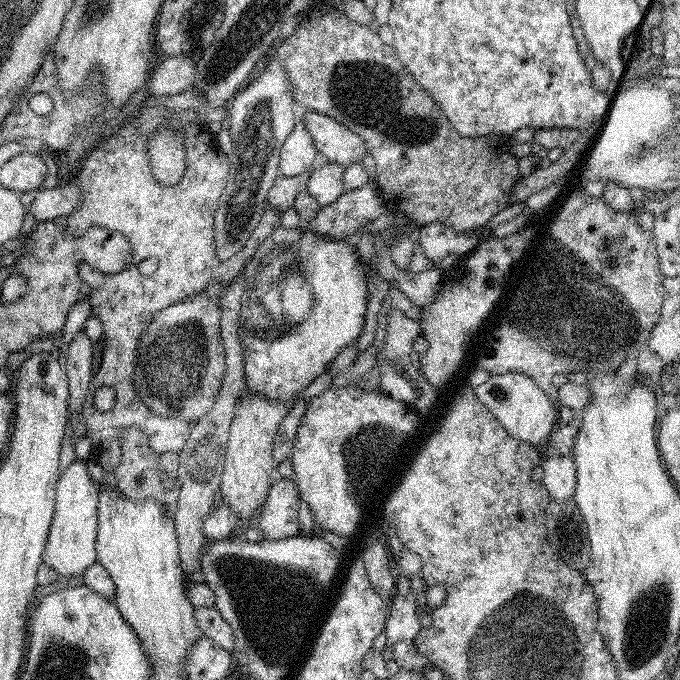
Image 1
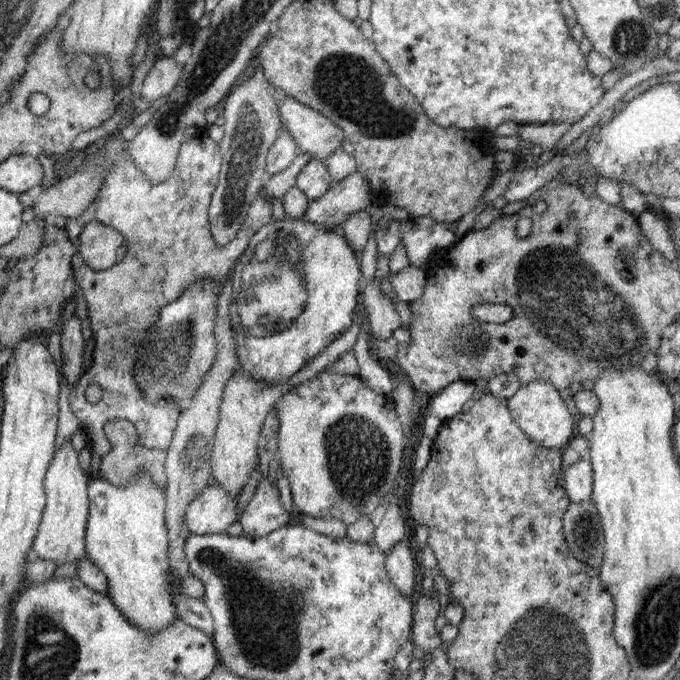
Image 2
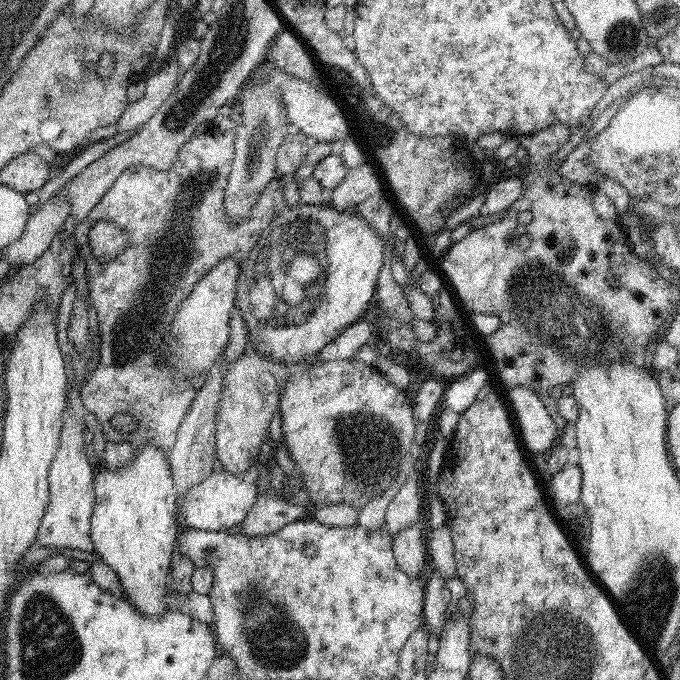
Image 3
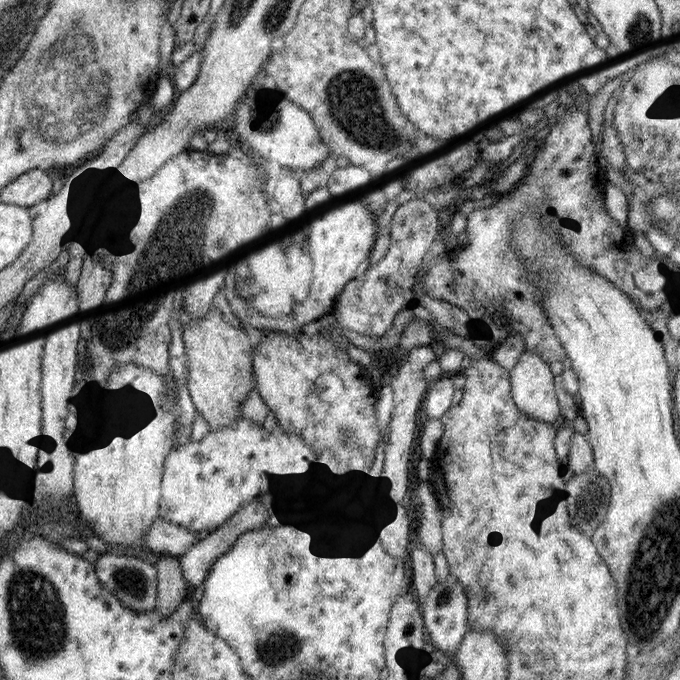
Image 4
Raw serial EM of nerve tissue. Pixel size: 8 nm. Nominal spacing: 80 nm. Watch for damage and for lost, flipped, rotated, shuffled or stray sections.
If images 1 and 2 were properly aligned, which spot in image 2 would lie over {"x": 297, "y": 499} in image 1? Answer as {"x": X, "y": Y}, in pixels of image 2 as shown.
{"x": 281, "y": 491}

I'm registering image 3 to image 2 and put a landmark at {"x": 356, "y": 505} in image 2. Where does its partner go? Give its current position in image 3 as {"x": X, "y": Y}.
{"x": 367, "y": 498}

